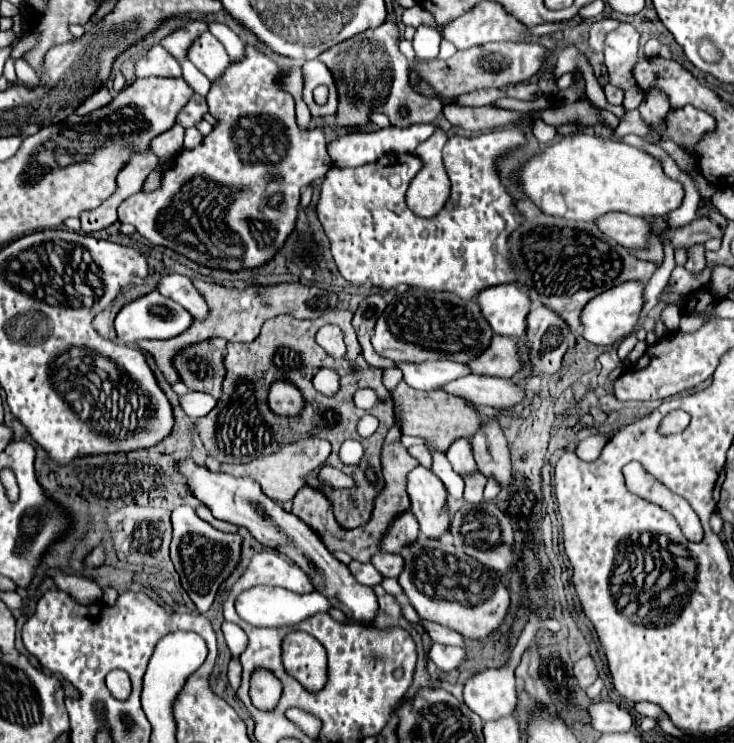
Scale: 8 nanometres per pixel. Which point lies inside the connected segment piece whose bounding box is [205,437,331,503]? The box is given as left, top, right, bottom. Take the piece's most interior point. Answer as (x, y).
(282, 474)

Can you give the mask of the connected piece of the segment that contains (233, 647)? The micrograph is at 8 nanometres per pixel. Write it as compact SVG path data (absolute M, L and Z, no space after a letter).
M228 622L222 623L221 630L232 657L239 657L247 647L247 635L238 625Z

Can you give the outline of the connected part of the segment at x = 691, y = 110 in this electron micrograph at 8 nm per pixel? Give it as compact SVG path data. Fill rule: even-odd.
M691 105L679 109L679 111L671 111L667 115L667 131L665 135L671 137L679 147L683 147L685 151L693 151L693 145L697 143L697 139L715 129L715 119L705 113L699 111Z

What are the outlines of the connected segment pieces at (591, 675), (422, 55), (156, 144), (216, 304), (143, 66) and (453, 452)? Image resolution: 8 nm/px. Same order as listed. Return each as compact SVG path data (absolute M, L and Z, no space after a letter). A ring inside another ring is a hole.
M591 657L579 659L573 667L573 673L575 673L575 679L579 681L581 689L587 689L597 679L597 669L595 669L595 663L593 663Z
M421 27L413 37L413 49L415 57L421 60L433 60L437 58L441 37L437 31Z
M173 125L167 133L153 139L151 151L155 151L159 161L169 161L171 157L175 157L175 153L179 153L179 149L185 149L183 137L185 137L185 129L181 125Z
M191 279L191 281L195 285L195 289L199 289L199 293L203 295L203 299L209 305L207 319L205 321L195 321L193 319L191 329L187 329L179 337L173 337L173 339L167 339L167 341L149 341L149 339L137 341L137 347L141 351L147 351L147 353L153 355L159 371L163 373L167 383L171 383L171 385L179 381L179 375L175 373L175 369L171 365L173 355L179 349L183 349L183 347L187 347L191 343L211 339L211 337L223 337L223 339L227 339L231 343L251 343L259 335L259 329L267 319L277 317L281 313L293 315L297 319L321 317L323 313L333 311L337 307L337 299L339 299L337 293L325 291L325 289L317 287L317 285L269 285L269 287L249 285L247 289L227 289L227 287L207 283L207 281L201 281L201 279Z
M155 45L147 51L145 57L135 65L137 77L181 77L181 67L161 45Z
M467 439L455 441L447 449L447 459L457 473L471 473L477 469L475 459L473 459L473 451L471 451L471 443Z

